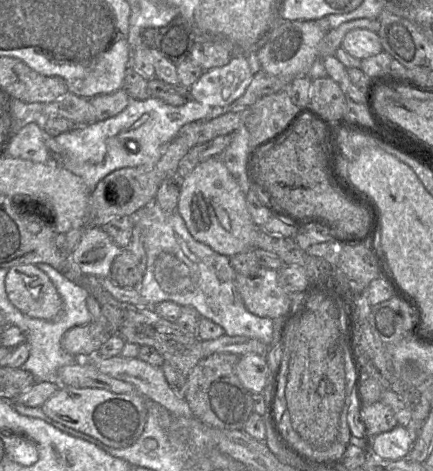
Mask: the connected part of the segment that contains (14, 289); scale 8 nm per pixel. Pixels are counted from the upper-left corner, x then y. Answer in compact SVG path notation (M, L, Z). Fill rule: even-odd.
M34 264L9 268L5 291L12 305L31 318L54 320L63 310L63 301L53 283Z

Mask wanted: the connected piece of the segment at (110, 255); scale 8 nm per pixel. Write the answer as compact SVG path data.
M94 227L83 233L80 242L70 253L70 258L84 275L107 278L113 260L120 254L121 250L101 227Z

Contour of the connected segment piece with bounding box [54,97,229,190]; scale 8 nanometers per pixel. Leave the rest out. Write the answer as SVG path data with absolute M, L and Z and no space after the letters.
M155 97L131 99L128 106L116 116L77 125L54 138L66 151L66 163L62 167L79 176L92 190L101 179L115 170L154 165L184 125L212 119L226 112L229 112L229 107L213 108L193 99L181 106L171 106Z

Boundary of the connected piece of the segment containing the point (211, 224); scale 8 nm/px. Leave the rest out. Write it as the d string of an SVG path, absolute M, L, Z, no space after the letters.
M210 158L198 164L180 179L176 212L183 218L196 241L206 244L219 254L231 257L254 249L254 231L258 227L247 210L246 194L219 158Z

